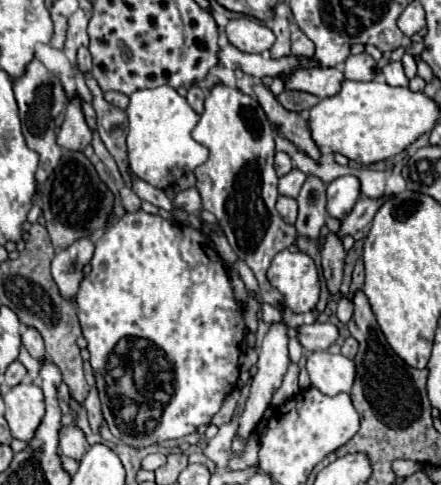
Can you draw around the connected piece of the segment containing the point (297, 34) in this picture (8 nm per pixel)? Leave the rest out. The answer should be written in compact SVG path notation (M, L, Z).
M295 30L291 34L291 54L293 56L313 56L313 52L315 52L315 44L301 30Z

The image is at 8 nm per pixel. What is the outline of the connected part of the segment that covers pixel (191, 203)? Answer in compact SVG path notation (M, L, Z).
M187 188L175 196L173 204L191 212L191 214L197 214L201 210L201 196L199 196L197 188Z

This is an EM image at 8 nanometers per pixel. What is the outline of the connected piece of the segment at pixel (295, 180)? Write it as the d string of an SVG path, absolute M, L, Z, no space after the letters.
M293 168L289 174L285 174L285 176L279 178L279 194L289 196L289 198L295 198L299 194L305 178L307 176L299 168Z

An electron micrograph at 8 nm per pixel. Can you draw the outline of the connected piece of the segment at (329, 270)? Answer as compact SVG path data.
M335 232L327 234L319 254L321 254L321 266L323 266L323 276L327 280L327 288L331 294L335 294L339 292L339 286L341 286L345 254L347 254L341 238Z

